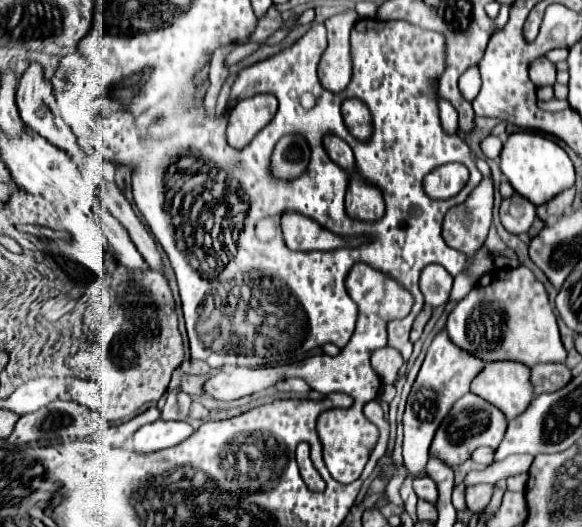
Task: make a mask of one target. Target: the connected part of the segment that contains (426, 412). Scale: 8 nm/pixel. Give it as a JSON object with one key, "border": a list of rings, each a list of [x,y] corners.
{"border":[[[441,330],[423,360],[423,366],[417,374],[417,380],[411,388],[411,394],[407,398],[407,408],[403,414],[403,428],[405,428],[405,440],[403,440],[403,460],[405,468],[413,474],[419,476],[425,472],[425,464],[429,458],[429,444],[433,440],[435,430],[439,428],[441,420],[447,416],[449,408],[459,400],[463,394],[469,392],[469,384],[475,378],[477,372],[485,366],[483,360],[477,356],[465,352],[463,348],[457,348],[451,338],[447,336],[447,330]]]}

